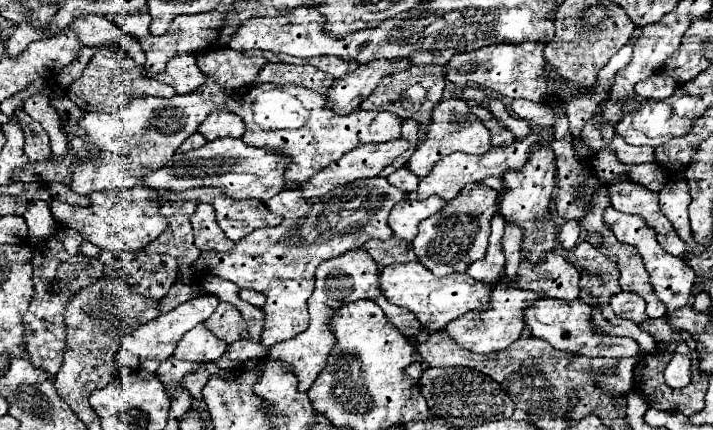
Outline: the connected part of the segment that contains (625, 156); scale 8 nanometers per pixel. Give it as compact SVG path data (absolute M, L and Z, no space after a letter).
M617 134L613 136L613 142L609 148L615 152L617 160L623 164L641 164L641 162L655 162L655 148L653 146L631 146L625 144L623 138Z

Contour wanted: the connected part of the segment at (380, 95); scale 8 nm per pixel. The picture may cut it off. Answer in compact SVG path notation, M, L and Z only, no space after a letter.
M411 66L405 72L383 78L381 84L371 92L371 96L363 100L361 108L363 110L391 110L399 116L407 116L419 122L421 126L419 142L423 142L425 130L431 122L431 112L443 98L443 88L445 88L445 76L441 72L441 66Z

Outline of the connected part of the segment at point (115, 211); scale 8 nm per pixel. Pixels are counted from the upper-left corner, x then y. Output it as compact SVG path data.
M135 186L131 190L107 190L99 194L89 194L91 206L79 208L71 204L63 204L59 200L49 200L51 214L57 222L65 224L65 228L77 230L87 242L95 244L101 250L120 250L138 252L149 242L163 234L167 226L167 218L159 214L161 206L155 206L151 198L147 198L147 186Z

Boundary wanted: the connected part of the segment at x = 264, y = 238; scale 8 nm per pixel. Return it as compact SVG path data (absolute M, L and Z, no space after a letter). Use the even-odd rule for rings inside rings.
M381 176L361 178L331 190L331 194L309 200L303 198L299 190L283 190L265 202L269 210L283 216L279 226L247 234L229 252L201 252L195 260L195 270L235 282L239 288L251 288L265 294L265 328L261 342L273 346L307 330L307 300L315 288L317 266L323 260L363 246L371 238L391 238L393 232L387 226L387 216L391 208L405 198L409 198L407 192L389 184L387 178Z

